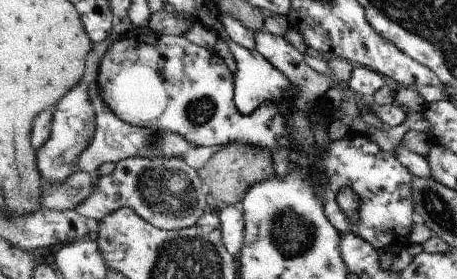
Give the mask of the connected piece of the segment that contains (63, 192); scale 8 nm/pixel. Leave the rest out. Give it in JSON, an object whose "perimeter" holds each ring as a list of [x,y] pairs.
{"perimeter":[[[75,171],[66,181],[59,181],[49,185],[42,192],[42,206],[44,209],[69,211],[77,209],[93,195],[99,176],[87,172]]]}

